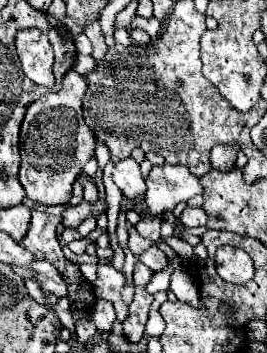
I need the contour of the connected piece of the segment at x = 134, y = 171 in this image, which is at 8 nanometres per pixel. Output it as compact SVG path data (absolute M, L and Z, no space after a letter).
M128 157L128 159L114 165L112 181L118 185L120 193L128 199L128 209L132 209L136 213L146 211L146 205L136 201L138 197L142 197L146 193L146 183L140 175L140 165L132 157Z

